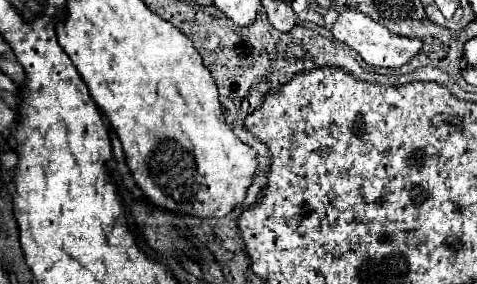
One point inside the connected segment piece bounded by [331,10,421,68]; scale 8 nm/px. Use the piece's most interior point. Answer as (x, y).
(376, 45)

